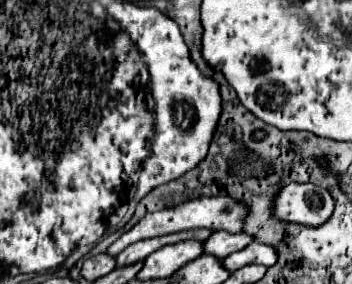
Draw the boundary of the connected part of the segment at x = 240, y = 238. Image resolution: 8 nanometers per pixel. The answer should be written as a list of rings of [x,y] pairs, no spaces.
[[[216,231],[202,243],[202,247],[204,247],[204,253],[214,255],[216,259],[224,259],[230,253],[244,249],[250,241],[252,241],[252,237],[244,235],[244,233],[232,235],[232,233],[226,233],[226,231]]]

